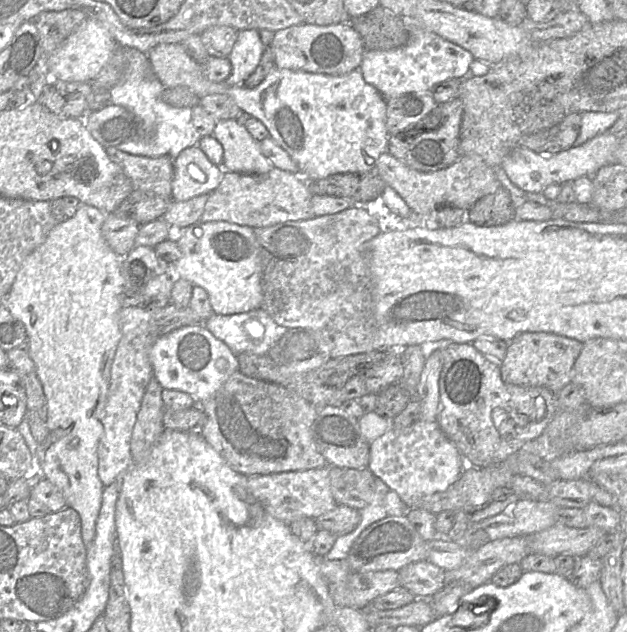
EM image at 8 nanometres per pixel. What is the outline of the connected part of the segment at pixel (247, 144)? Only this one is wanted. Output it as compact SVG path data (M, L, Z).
M236 119L218 120L213 136L223 147L222 168L225 171L263 174L275 167L262 153L260 141Z

